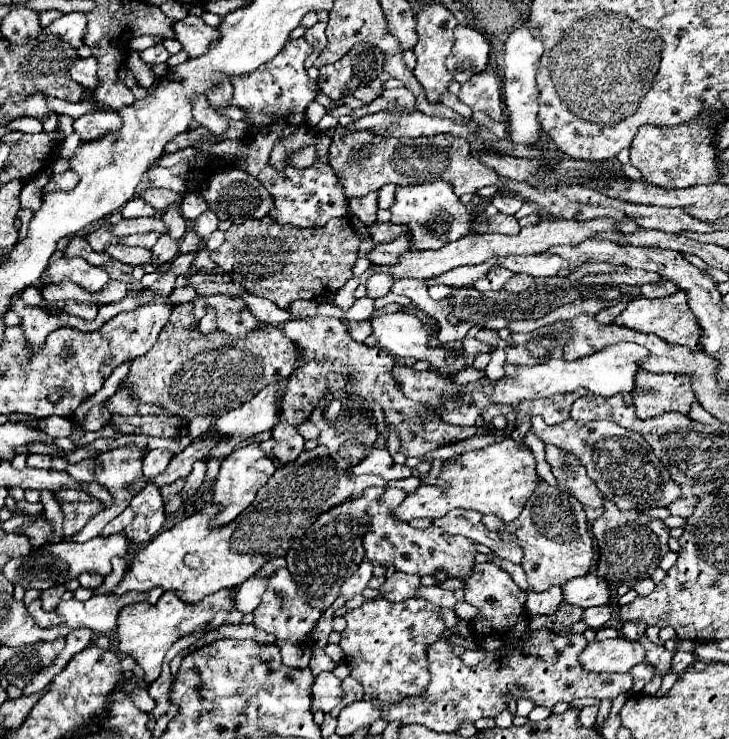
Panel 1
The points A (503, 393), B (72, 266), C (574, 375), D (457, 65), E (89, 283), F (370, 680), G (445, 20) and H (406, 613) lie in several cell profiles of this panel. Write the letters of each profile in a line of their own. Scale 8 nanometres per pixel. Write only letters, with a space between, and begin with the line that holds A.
A C
B E
D
F H
G

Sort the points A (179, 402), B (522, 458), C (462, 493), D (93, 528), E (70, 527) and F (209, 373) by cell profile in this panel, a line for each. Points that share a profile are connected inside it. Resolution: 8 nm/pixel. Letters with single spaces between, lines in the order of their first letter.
A F
B C
D
E

